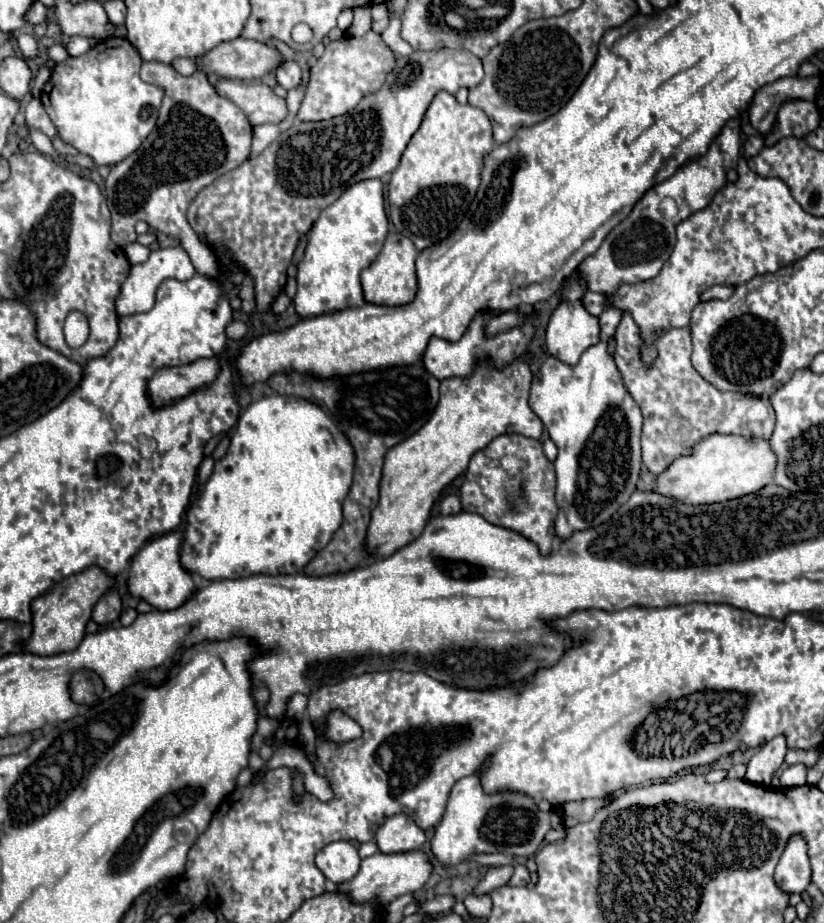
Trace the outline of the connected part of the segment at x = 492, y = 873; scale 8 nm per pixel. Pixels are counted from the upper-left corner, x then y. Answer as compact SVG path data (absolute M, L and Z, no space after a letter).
M512 864L490 868L490 870L488 870L488 874L486 874L486 876L480 880L480 884L476 886L474 894L488 894L488 892L492 892L494 888L504 886L504 884L510 880L512 872L514 872L514 866L512 866Z

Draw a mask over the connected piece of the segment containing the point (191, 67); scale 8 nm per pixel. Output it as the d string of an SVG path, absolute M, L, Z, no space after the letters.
M178 58L172 62L172 66L182 74L182 76L192 76L194 72L198 72L198 62L194 62L192 58Z

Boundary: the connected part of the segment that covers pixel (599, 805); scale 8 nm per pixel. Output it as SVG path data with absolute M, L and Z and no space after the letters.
M606 796L606 798L588 798L588 800L580 800L580 802L566 802L562 806L562 820L566 828L572 828L580 822L588 822L592 820L592 816L602 810L604 806L608 806L614 800L614 796Z

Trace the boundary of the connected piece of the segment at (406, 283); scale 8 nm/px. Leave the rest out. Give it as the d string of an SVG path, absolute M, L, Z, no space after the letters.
M390 232L386 236L386 244L384 244L382 252L378 254L378 258L366 270L362 270L360 280L362 280L362 290L364 290L366 302L384 304L384 306L402 306L402 304L412 302L416 296L416 290L418 290L416 270L414 270L416 256L418 256L418 250L412 244L412 240L408 240L400 232Z

